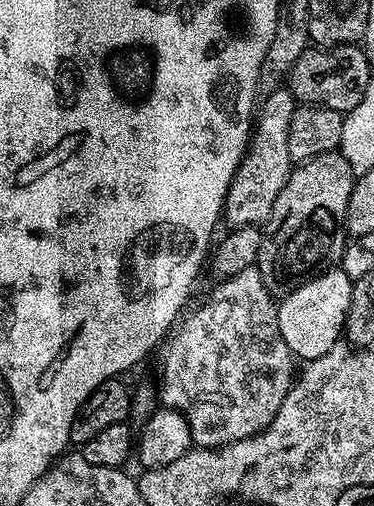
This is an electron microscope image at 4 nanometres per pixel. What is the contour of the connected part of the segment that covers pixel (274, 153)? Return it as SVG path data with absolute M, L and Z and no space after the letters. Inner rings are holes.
M286 87L275 89L274 92L262 98L247 152L243 154L243 161L223 201L223 217L225 221L228 221L228 226L254 225L259 227L270 218L273 203L281 187L285 187L293 168L288 141L289 123L293 119L296 108L295 97Z

